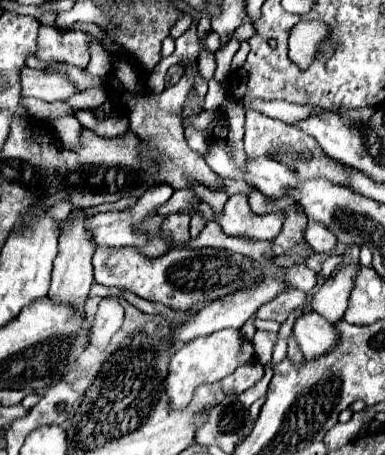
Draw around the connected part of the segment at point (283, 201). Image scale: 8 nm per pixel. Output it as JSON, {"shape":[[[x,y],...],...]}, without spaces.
{"shape":[[[252,187],[248,203],[253,213],[260,216],[266,215],[267,213],[277,209],[285,210],[293,205],[298,205],[291,197],[270,200],[264,197],[263,194],[255,187]]]}

